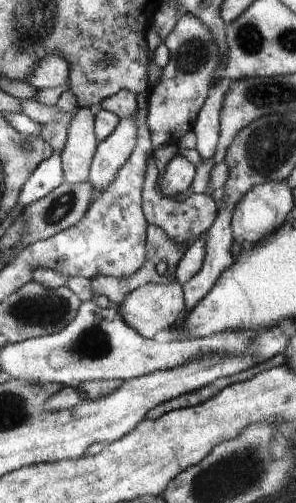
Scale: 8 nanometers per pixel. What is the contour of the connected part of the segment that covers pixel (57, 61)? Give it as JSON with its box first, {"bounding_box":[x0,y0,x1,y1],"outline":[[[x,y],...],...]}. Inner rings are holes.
{"bounding_box":[27,54,69,90],"outline":[[[50,54],[40,59],[30,72],[27,81],[34,89],[43,90],[65,84],[69,79],[69,61],[62,56]]]}

